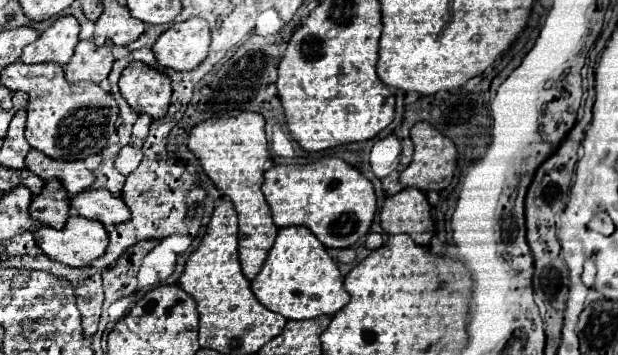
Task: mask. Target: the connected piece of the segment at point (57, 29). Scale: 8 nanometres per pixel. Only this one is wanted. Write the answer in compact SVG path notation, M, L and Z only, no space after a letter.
M62 16L48 30L44 30L36 42L22 50L20 60L26 64L56 62L64 66L72 58L74 46L78 44L78 32L78 20L74 16Z

